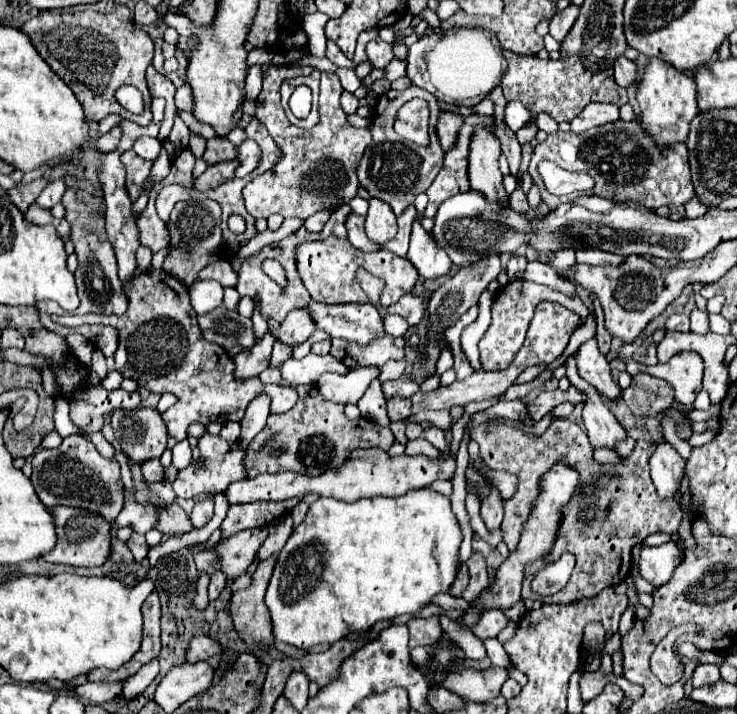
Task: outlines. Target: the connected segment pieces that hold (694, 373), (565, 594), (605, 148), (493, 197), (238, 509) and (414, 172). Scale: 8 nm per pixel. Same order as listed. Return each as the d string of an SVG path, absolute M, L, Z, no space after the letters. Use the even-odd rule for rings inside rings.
M680 352L672 356L666 364L656 364L654 366L642 365L634 358L626 358L626 371L631 374L647 373L656 378L662 378L674 386L676 400L686 406L684 414L694 410L694 400L698 392L702 390L702 360L694 352Z
M560 418L554 420L546 434L540 438L528 438L522 430L512 428L508 424L498 424L490 430L490 420L482 422L480 426L470 428L472 440L480 444L480 456L492 470L506 470L520 478L518 492L512 500L504 502L504 542L508 550L516 550L516 542L520 542L520 534L524 530L524 522L532 512L534 498L540 494L540 480L542 476L556 464L566 462L580 474L580 486L576 486L576 494L572 502L564 506L560 534L550 550L550 560L560 558L564 550L576 556L576 568L568 580L568 584L552 596L540 596L532 592L530 578L538 570L538 562L524 570L522 582L522 598L542 600L544 604L572 604L582 598L592 598L600 590L608 586L616 586L624 582L630 574L632 562L630 552L636 544L640 544L642 536L650 536L656 532L674 534L682 520L682 510L678 502L658 498L654 484L650 480L650 466L648 460L656 450L654 442L638 440L630 456L624 458L622 464L598 464L592 458L592 448L580 426L572 420Z
M616 120L612 124L604 124L604 126L586 130L582 134L558 130L554 134L548 134L548 138L544 142L534 146L530 164L528 164L528 174L532 176L534 184L540 188L540 196L542 196L544 204L550 210L554 210L556 206L560 206L562 202L570 202L572 198L552 196L546 192L546 188L538 176L538 170L536 170L538 162L542 162L542 160L552 160L564 170L578 170L578 172L590 174L596 180L596 184L588 194L602 196L602 198L608 198L614 202L632 200L632 202L642 204L644 208L656 210L656 208L668 206L668 204L680 206L680 204L688 202L690 198L694 198L686 144L674 144L672 148L668 148L660 154L660 150L654 146L654 142L642 132L638 120L632 120L632 122ZM670 180L674 180L678 184L676 192L668 190Z
M476 126L470 144L470 166L468 166L470 188L482 192L484 198L488 198L488 202L508 206L510 194L504 190L498 158L500 158L498 138L486 128Z
M290 498L284 502L252 502L252 504L234 504L228 508L228 516L220 524L222 540L230 538L236 532L248 528L264 528L282 514L288 514L300 498Z
M410 86L404 92L394 90L392 94L384 94L384 96L380 96L380 100L376 104L372 126L368 128L372 132L372 144L366 148L362 162L358 166L358 180L360 180L360 186L370 192L370 196L388 202L396 216L400 216L414 202L414 198L420 192L426 192L430 188L430 184L434 182L434 178L438 176L438 172L442 168L444 152L442 152L438 136L436 136L436 122L438 122L440 112L442 112L442 106L436 102L436 98L416 86ZM416 96L424 98L430 104L430 144L428 144L428 148L404 148L404 138L400 138L394 130L396 112L402 108L402 104L406 104L408 100L412 100Z

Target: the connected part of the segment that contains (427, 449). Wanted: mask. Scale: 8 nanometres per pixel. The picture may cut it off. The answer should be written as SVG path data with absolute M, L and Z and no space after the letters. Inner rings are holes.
M416 438L416 440L412 440L412 442L408 442L406 444L406 454L408 456L428 456L428 458L436 458L440 452L430 444L430 442L426 442L426 440L422 440L422 438Z

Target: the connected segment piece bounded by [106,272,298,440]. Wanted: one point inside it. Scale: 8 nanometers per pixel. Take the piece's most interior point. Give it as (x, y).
(161, 347)

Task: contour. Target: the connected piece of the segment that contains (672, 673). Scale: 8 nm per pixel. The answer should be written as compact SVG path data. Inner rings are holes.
M696 624L676 626L676 628L672 628L672 630L666 634L666 638L656 646L656 650L654 650L654 654L652 654L652 660L650 660L652 672L654 672L654 674L658 676L658 680L660 680L662 684L666 684L666 686L678 682L678 680L682 678L682 674L684 674L684 664L678 664L678 658L676 658L674 652L672 652L672 644L674 644L674 640L676 640L678 636L688 634L688 632L700 634L702 630L700 630L700 626L696 626Z

